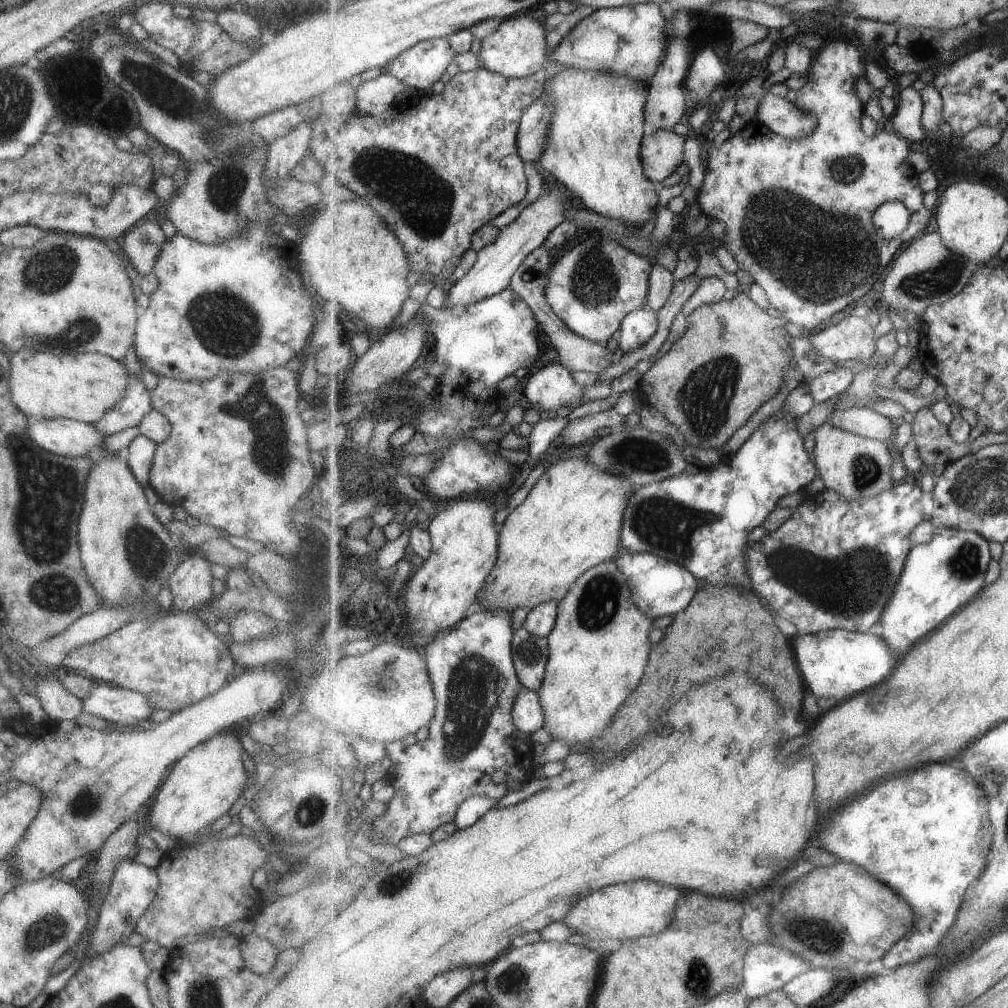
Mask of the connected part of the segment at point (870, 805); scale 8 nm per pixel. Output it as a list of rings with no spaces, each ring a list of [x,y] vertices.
[[[929,764],[929,766],[923,766],[919,770],[909,770],[905,774],[899,774],[899,778],[891,778],[891,780],[881,782],[879,786],[875,786],[875,790],[871,794],[855,800],[853,804],[845,806],[845,810],[839,810],[833,816],[833,820],[821,824],[823,830],[818,830],[817,842],[821,842],[822,848],[829,850],[829,853],[834,854],[843,862],[851,860],[856,865],[865,866],[865,870],[868,870],[871,874],[883,880],[883,882],[889,882],[889,886],[893,887],[893,890],[896,890],[913,905],[916,912],[916,926],[908,938],[901,939],[897,942],[893,950],[882,958],[883,964],[887,968],[897,968],[897,966],[900,967],[901,965],[917,962],[921,958],[928,957],[928,954],[931,954],[941,944],[943,936],[949,932],[949,929],[956,921],[958,916],[957,910],[959,910],[959,906],[961,906],[961,902],[965,898],[965,892],[985,872],[985,868],[987,868],[987,854],[989,854],[989,848],[991,848],[993,832],[991,832],[991,820],[989,820],[989,798],[987,798],[987,794],[985,794],[983,788],[987,788],[986,782],[979,782],[967,770],[959,770],[957,766],[951,766],[951,764]]]

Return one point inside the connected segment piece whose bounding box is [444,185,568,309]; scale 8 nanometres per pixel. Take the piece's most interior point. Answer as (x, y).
(492, 273)

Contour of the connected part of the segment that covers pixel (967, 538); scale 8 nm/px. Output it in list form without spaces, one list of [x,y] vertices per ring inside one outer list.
[[[941,527],[934,530],[931,542],[914,544],[901,573],[900,581],[897,583],[895,592],[889,599],[880,620],[882,626],[880,637],[884,638],[893,654],[896,654],[900,659],[903,658],[916,643],[930,636],[961,606],[965,608],[965,604],[975,600],[975,596],[985,586],[985,572],[987,572],[989,562],[991,562],[989,541],[980,534],[971,531]]]

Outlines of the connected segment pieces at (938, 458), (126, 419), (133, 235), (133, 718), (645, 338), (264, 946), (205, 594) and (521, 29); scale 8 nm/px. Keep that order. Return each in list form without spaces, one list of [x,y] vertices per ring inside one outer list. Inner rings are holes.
[[[930,408],[920,409],[913,419],[913,438],[922,462],[928,467],[947,467],[973,450],[972,441],[963,444],[951,438],[947,425],[941,424]]]
[[[128,375],[128,386],[120,401],[92,425],[105,436],[139,424],[152,409],[149,391],[144,384]]]
[[[145,221],[137,227],[126,230],[121,238],[121,252],[128,265],[134,268],[137,274],[146,275],[152,272],[161,245],[166,241],[159,224]]]
[[[99,681],[81,698],[82,711],[115,723],[121,728],[137,728],[141,720],[154,717],[155,710],[139,691]]]
[[[648,304],[641,310],[629,313],[628,316],[625,317],[622,328],[620,329],[618,346],[621,348],[622,354],[629,354],[648,343],[658,333],[659,322],[658,313],[650,311],[648,309]]]
[[[250,933],[240,938],[238,947],[243,966],[266,978],[277,955],[273,945],[267,939]]]
[[[189,551],[169,575],[170,610],[187,611],[205,605],[215,595],[211,592],[212,562]]]
[[[516,15],[502,21],[495,33],[485,37],[481,41],[479,53],[480,66],[488,68],[494,73],[505,75],[507,78],[518,79],[530,77],[543,69],[547,57],[547,30],[545,26],[529,16]]]

